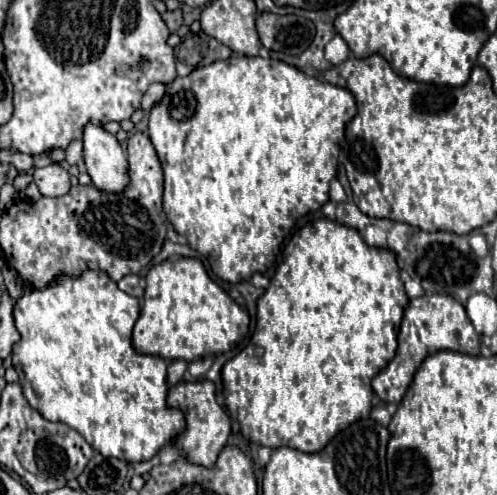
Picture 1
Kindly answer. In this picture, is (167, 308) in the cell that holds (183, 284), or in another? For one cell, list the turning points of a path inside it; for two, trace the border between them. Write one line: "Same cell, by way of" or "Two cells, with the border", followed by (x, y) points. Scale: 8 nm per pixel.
Same cell, by way of (168, 284)

